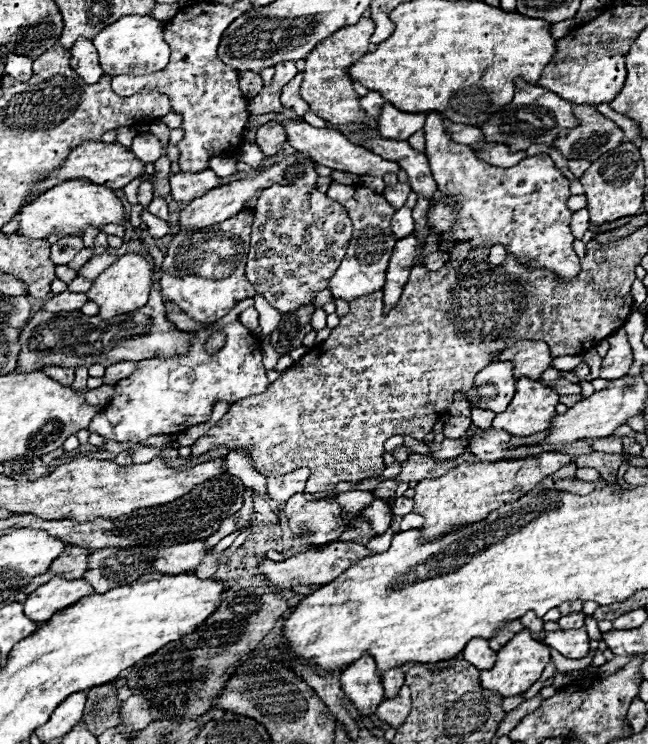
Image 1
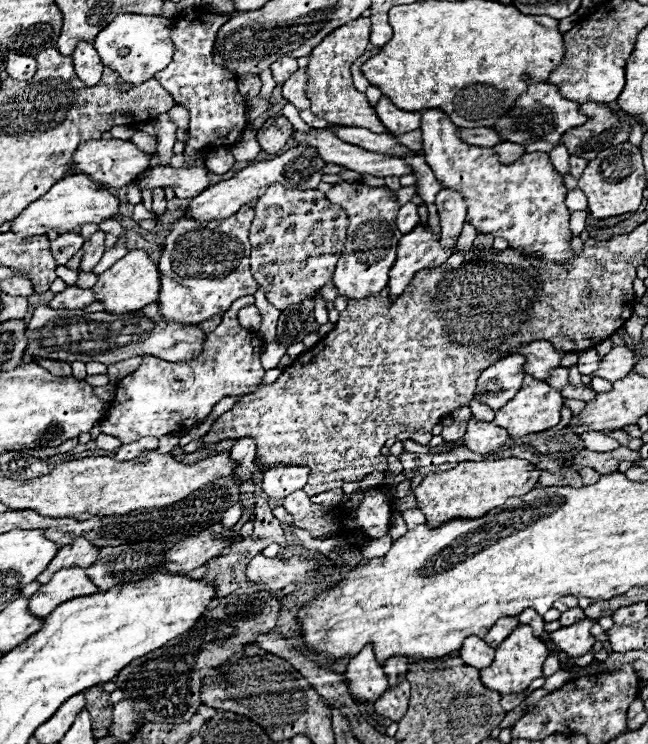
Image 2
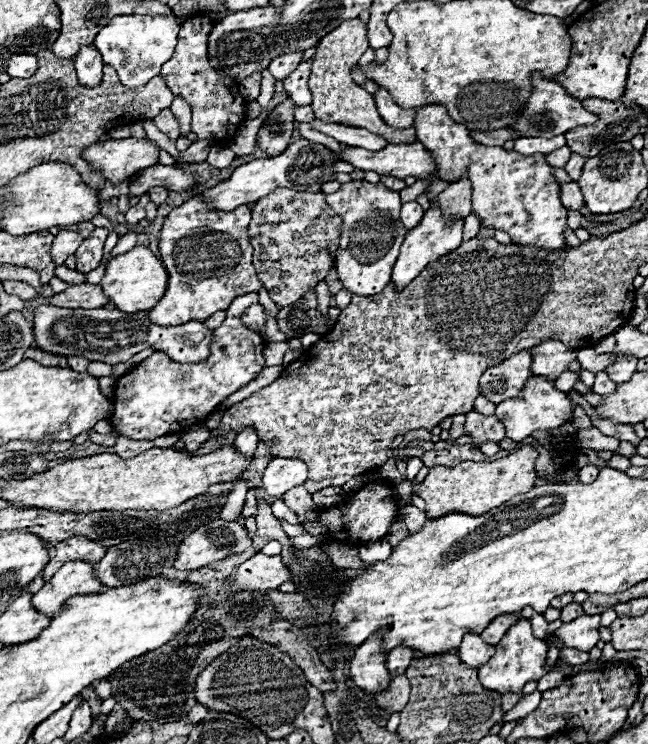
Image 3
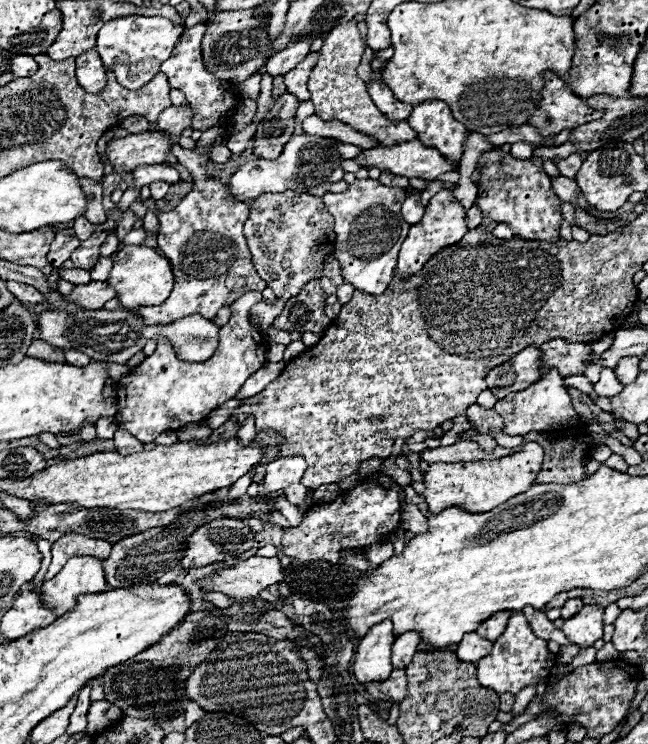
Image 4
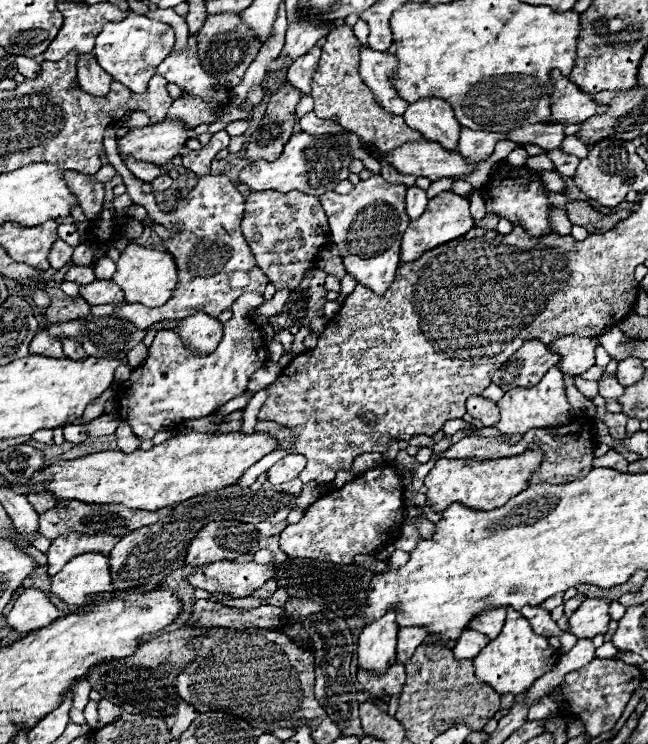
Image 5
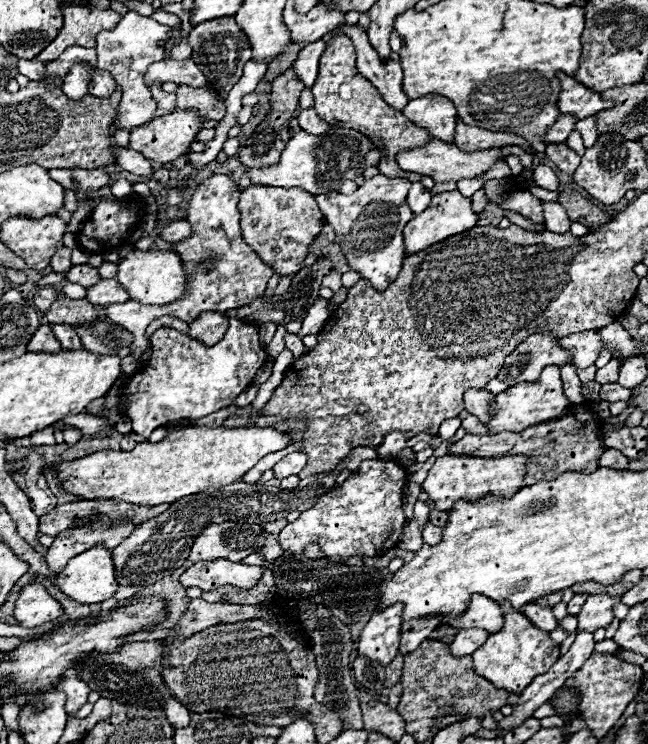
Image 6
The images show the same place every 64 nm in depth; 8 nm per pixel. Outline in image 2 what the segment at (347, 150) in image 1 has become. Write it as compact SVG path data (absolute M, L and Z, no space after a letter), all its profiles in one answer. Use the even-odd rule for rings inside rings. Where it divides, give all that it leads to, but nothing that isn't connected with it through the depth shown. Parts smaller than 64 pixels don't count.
M318 128L310 134L294 132L294 138L298 144L310 144L316 146L320 156L326 162L346 166L348 170L356 170L360 174L372 174L372 176L404 176L412 174L412 166L402 156L386 156L380 152L368 152L360 146L342 142L336 138L330 130Z

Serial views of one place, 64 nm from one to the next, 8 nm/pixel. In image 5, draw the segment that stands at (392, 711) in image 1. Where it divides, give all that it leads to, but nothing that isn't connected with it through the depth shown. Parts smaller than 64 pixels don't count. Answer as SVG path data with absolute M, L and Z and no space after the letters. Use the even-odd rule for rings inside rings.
M400 662L390 666L386 674L376 674L376 672L358 668L358 682L364 686L364 690L368 690L374 696L400 694L402 686L404 686L404 678L406 678L404 664L400 664Z

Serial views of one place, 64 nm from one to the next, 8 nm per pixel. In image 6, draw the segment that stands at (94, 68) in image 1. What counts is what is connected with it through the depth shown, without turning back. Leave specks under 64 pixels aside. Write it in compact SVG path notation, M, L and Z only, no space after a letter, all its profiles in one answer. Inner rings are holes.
M96 72L88 86L90 94L96 98L108 98L114 92L114 88L116 88L116 80L108 72Z

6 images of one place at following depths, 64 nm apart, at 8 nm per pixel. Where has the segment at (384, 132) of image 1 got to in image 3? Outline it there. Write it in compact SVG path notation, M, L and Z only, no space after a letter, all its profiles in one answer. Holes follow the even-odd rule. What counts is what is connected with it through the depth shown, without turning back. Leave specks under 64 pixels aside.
M378 88L376 94L374 94L374 100L376 100L378 112L380 112L380 116L386 120L386 124L396 126L396 128L408 128L408 126L414 124L414 114L416 114L416 110L414 110L414 108L410 108L410 110L400 108L400 106L392 100L392 96L388 94L388 90Z

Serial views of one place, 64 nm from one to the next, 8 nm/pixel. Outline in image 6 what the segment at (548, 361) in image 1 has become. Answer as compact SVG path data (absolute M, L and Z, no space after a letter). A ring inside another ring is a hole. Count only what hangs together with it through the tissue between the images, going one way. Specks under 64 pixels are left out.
M588 330L588 332L564 336L564 338L560 338L560 344L564 348L572 350L574 356L572 356L570 364L576 366L576 368L586 368L586 366L594 364L600 350L606 348L606 344L602 342L598 330Z

